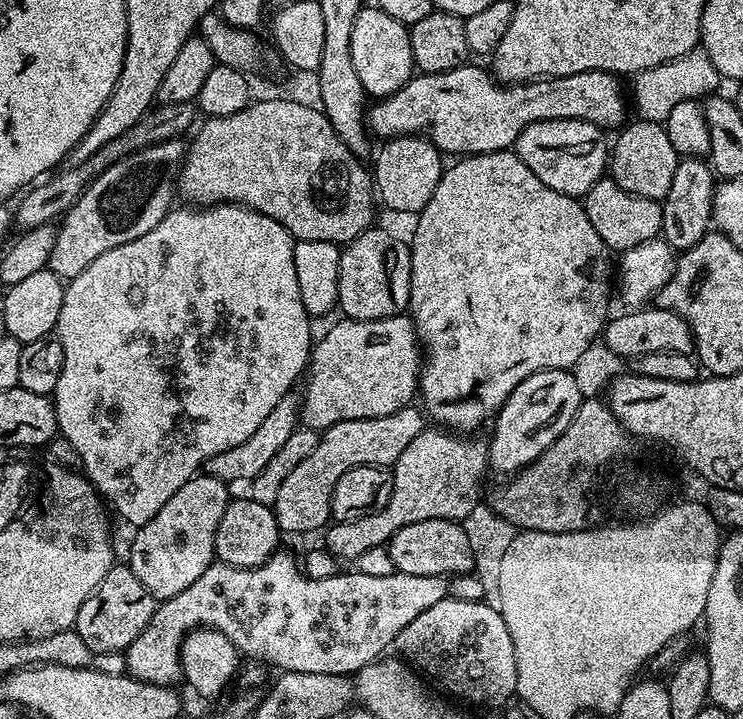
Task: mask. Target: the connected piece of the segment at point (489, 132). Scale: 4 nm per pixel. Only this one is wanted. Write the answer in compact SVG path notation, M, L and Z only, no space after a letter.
M469 62L458 66L454 70L446 70L445 72L426 72L423 74L413 75L411 80L406 82L406 86L402 86L402 90L398 90L392 96L383 97L379 102L367 109L366 124L373 133L376 132L380 138L391 138L394 136L423 136L429 140L435 148L440 149L441 153L448 154L453 152L453 157L463 158L465 156L477 156L479 152L502 152L511 149L515 145L516 139L522 134L522 130L526 130L526 126L530 126L534 122L546 122L547 120L585 120L591 124L596 124L601 130L609 130L608 128L619 129L625 123L628 108L630 112L630 104L626 99L626 92L620 89L620 84L615 75L611 72L599 72L598 70L590 70L589 72L579 72L578 74L566 74L565 76L546 76L538 80L525 80L522 84L505 84L496 79L495 75L487 67L475 68L475 63Z

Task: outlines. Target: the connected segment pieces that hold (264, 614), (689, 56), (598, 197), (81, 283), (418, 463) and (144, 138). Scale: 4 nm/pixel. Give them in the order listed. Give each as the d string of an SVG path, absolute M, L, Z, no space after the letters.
M276 551L269 560L262 562L256 568L239 568L238 566L213 562L202 574L202 578L198 578L198 582L194 582L191 586L186 586L186 590L182 590L182 594L163 601L150 618L146 630L142 630L142 634L138 634L138 638L134 638L134 642L126 650L127 675L133 676L135 680L141 680L147 684L175 685L177 683L175 680L179 681L182 676L180 670L180 647L184 637L196 628L218 629L222 634L226 634L226 638L230 638L230 642L234 642L236 651L240 653L241 657L247 658L252 662L259 662L264 666L273 664L276 670L280 672L309 672L310 674L334 674L335 676L355 674L361 672L366 665L373 664L376 660L381 659L387 653L384 651L387 648L391 649L395 645L396 635L402 630L406 630L406 626L410 626L410 622L414 622L414 618L418 618L418 614L422 614L422 610L430 610L430 606L442 602L448 596L448 580L440 574L411 576L408 572L394 571L389 577L365 576L357 578L358 580L342 580L343 578L311 580L307 573L302 570L297 558L295 560L290 553L284 551Z
M697 46L693 52L687 52L682 58L647 68L645 72L635 73L634 80L636 85L633 86L632 92L630 88L630 96L634 101L635 111L637 108L640 111L637 113L643 119L657 122L667 120L670 110L674 110L678 102L707 98L719 89L716 88L719 84L722 84L719 70L714 66L714 62L710 62L710 58L700 46Z
M601 178L582 198L586 218L590 218L594 230L598 230L598 238L613 253L623 254L632 247L647 240L655 240L662 232L662 214L664 209L661 201L642 198L622 190L611 178Z
M242 204L183 207L169 211L168 215L162 218L162 222L158 222L158 226L154 226L154 230L146 230L146 234L142 234L142 238L134 238L134 242L126 242L122 246L114 246L114 250L106 250L106 254L94 258L94 262L90 262L90 266L86 266L86 270L82 270L82 274L67 281L64 289L64 301L62 302L62 314L58 314L58 322L56 323L55 335L64 351L62 374L58 374L58 386L54 393L56 426L59 435L62 440L64 436L65 442L76 451L76 456L80 459L81 464L79 467L82 469L83 475L87 476L88 483L107 501L111 511L113 513L116 511L126 523L132 524L131 526L150 522L150 518L154 518L154 514L158 514L158 510L162 510L162 506L166 506L166 502L170 502L170 498L174 498L174 494L178 494L178 490L182 490L182 486L186 486L186 482L190 482L193 476L207 465L208 460L214 458L214 454L222 454L222 450L231 450L233 446L239 446L240 443L246 442L246 438L250 438L250 434L254 434L254 430L258 430L258 426L262 426L262 422L266 422L266 417L276 409L278 402L282 402L285 394L297 387L296 379L299 376L301 379L305 375L314 343L314 335L312 336L314 320L313 317L309 316L306 306L302 306L302 290L298 290L298 273L294 270L292 235L278 222L274 222L274 218L266 218L266 214L255 212L253 208L245 208Z
M426 428L414 438L391 467L392 488L390 500L380 511L364 515L362 518L337 521L325 531L325 549L341 561L357 561L370 548L386 546L394 533L400 532L403 526L410 526L422 521L447 520L462 522L481 501L482 482L488 474L488 445L485 439L478 436L464 437L440 428Z
M168 104L159 105L153 109L147 116L141 119L134 127L114 138L113 141L106 143L84 163L65 167L58 176L53 175L36 185L33 185L24 195L17 210L14 210L14 222L21 231L36 229L40 225L53 223L76 204L76 200L84 192L84 189L100 176L109 166L123 160L130 153L138 152L148 148L158 141L171 140L183 135L184 130L188 129L193 118L196 115L195 109L189 104Z

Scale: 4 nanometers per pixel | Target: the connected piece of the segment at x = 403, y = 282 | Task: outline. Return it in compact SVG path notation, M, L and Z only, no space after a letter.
M373 226L343 245L338 266L338 308L349 320L385 320L409 307L412 249L392 232Z

